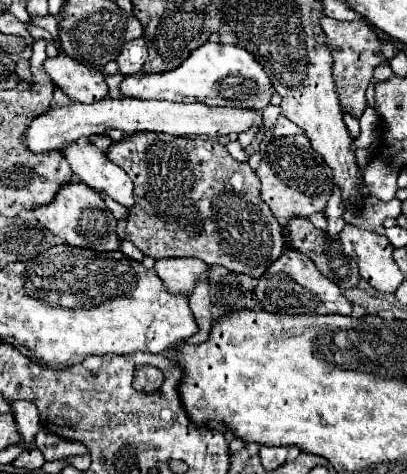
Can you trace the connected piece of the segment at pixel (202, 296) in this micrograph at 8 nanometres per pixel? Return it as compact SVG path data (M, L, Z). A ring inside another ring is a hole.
M196 283L196 289L190 297L190 309L194 313L194 319L198 323L198 333L194 333L192 339L188 339L188 343L198 345L202 341L208 339L210 335L210 327L212 327L212 313L210 313L210 299L208 299L208 283Z

